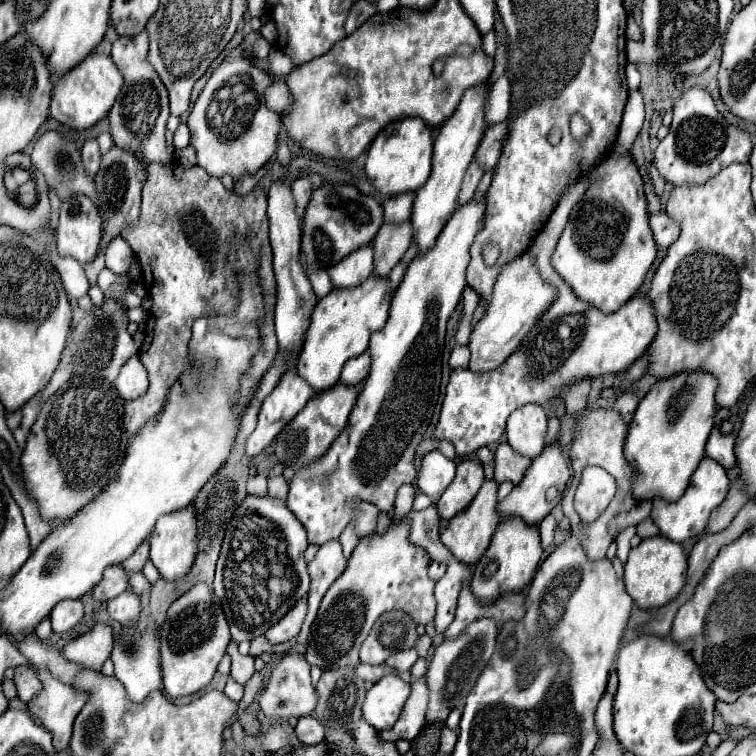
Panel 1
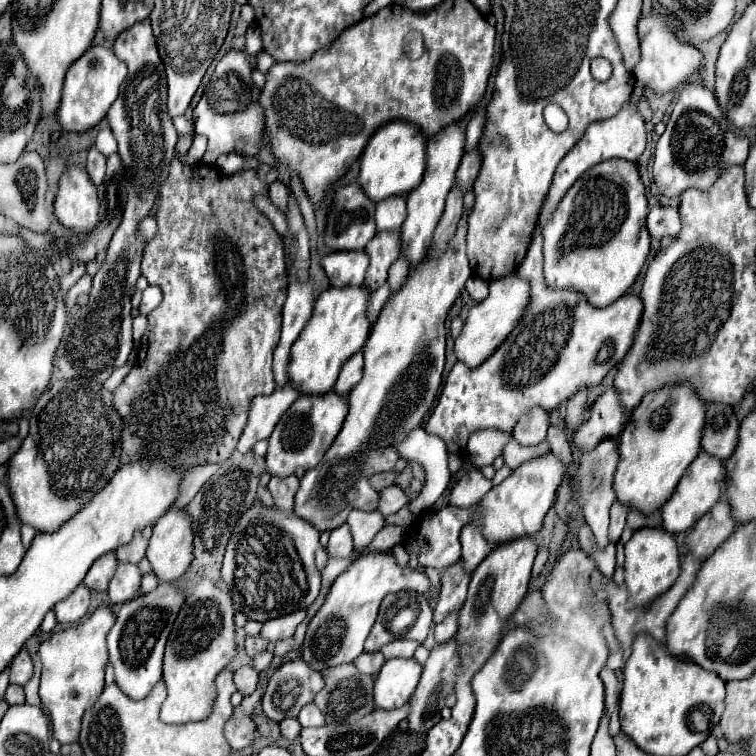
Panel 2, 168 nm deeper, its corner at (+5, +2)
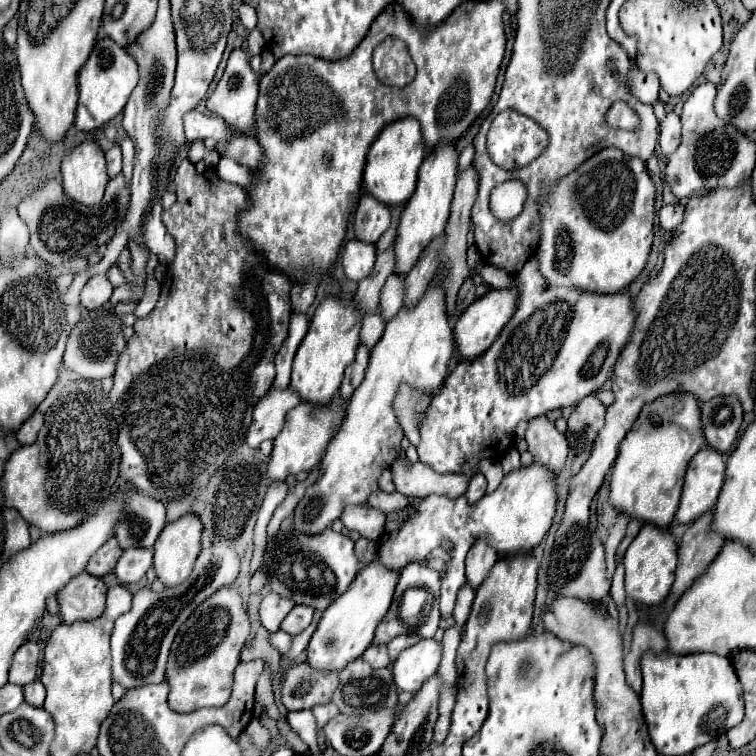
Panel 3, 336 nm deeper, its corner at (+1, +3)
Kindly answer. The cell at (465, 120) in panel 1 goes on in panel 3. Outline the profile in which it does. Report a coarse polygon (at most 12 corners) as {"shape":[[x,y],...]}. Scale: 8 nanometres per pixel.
{"shape":[[439,144],[405,204],[395,274],[405,276],[445,230],[457,150]]}

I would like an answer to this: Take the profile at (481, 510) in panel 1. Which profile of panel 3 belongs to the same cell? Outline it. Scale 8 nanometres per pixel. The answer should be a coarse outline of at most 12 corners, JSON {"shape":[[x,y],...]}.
{"shape":[[485,542],[467,554],[467,580],[477,590],[499,556]]}

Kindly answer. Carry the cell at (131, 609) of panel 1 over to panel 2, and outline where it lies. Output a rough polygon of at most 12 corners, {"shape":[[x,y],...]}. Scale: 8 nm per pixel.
{"shape":[[119,565],[109,583],[109,601],[127,603],[139,595],[137,565]]}

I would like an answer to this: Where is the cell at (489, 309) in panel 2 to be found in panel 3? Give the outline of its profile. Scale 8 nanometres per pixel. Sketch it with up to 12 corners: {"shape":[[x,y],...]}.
{"shape":[[515,286],[471,302],[453,328],[463,360],[491,346],[515,312]]}

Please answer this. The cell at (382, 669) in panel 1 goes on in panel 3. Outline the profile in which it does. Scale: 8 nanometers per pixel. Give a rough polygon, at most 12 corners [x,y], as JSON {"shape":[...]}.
{"shape":[[371,644],[361,658],[373,668],[391,664],[387,646]]}

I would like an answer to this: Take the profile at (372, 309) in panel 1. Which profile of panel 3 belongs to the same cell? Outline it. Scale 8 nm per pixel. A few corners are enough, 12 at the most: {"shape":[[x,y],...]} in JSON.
{"shape":[[325,298],[291,374],[303,402],[327,406],[353,362],[363,316]]}

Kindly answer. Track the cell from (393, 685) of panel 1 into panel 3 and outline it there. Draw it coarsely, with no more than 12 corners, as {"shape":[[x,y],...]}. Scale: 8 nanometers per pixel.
{"shape":[[423,638],[393,662],[401,692],[417,692],[441,662],[441,642]]}

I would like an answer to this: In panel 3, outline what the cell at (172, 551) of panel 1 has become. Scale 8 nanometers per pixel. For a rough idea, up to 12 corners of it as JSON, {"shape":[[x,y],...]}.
{"shape":[[185,514],[163,528],[153,568],[183,584],[201,552],[203,524]]}

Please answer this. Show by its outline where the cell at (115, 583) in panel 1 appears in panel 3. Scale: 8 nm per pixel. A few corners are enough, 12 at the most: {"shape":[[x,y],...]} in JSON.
{"shape":[[111,538],[91,556],[87,572],[103,578],[123,550]]}

